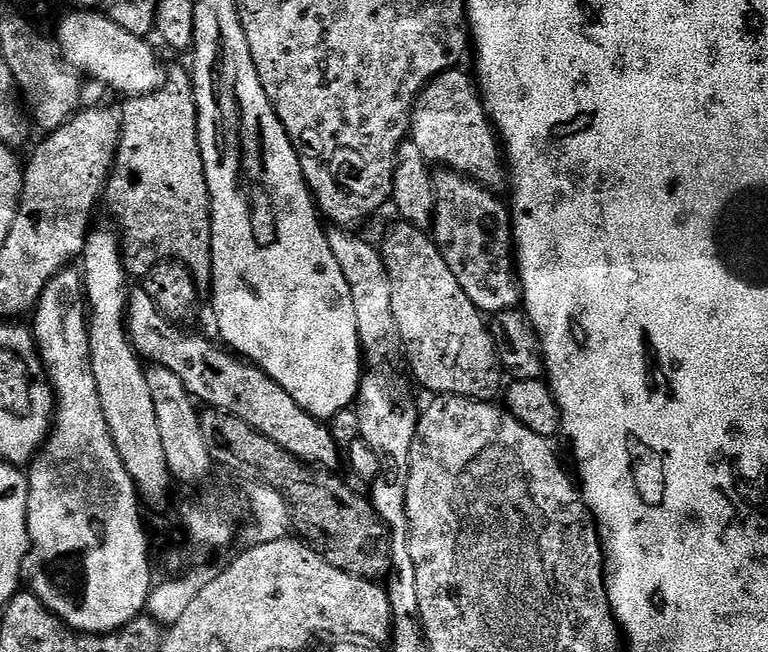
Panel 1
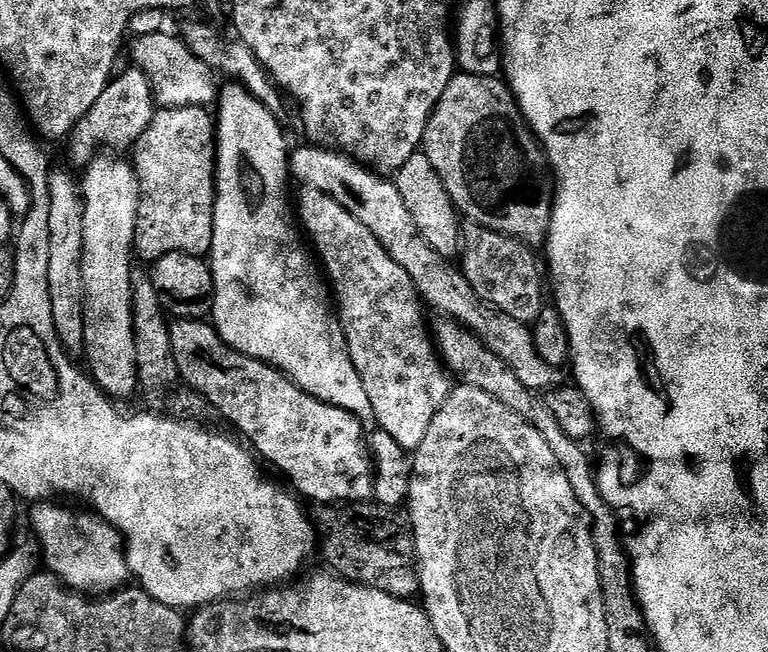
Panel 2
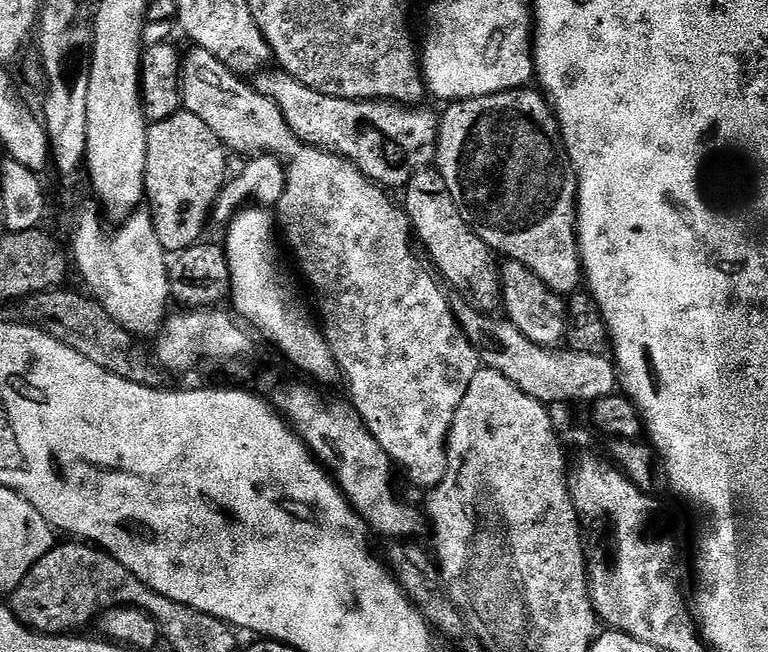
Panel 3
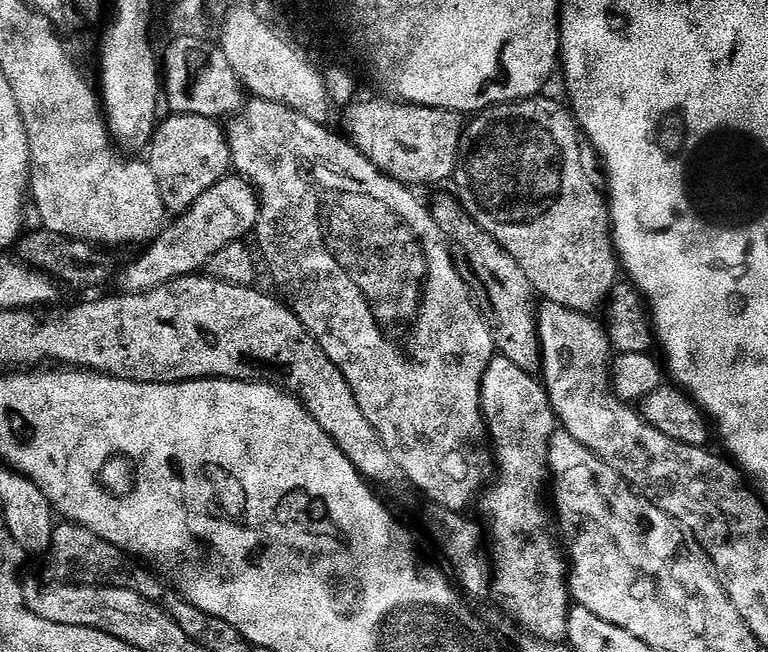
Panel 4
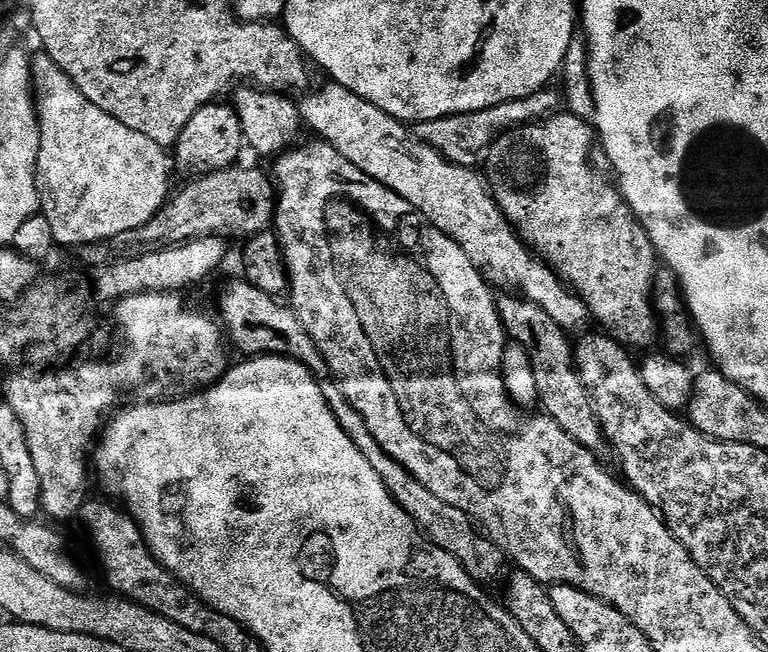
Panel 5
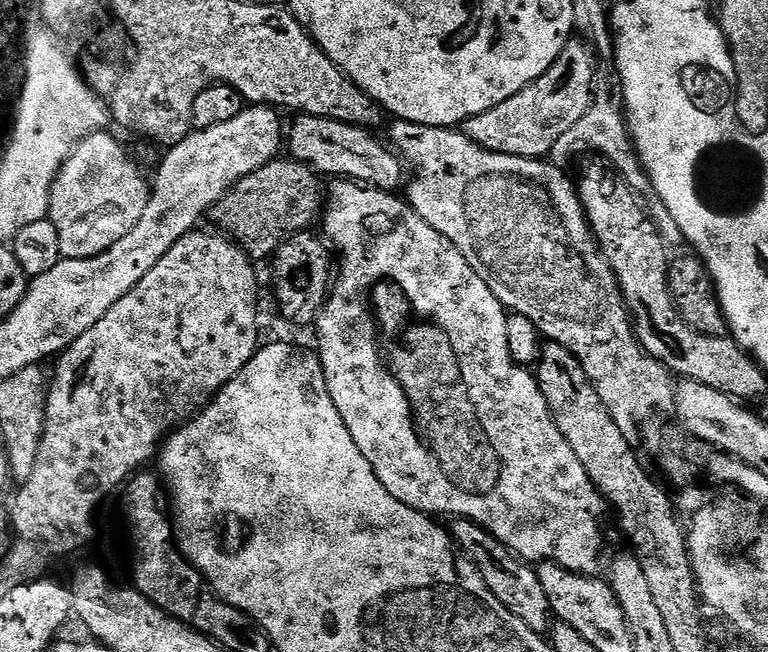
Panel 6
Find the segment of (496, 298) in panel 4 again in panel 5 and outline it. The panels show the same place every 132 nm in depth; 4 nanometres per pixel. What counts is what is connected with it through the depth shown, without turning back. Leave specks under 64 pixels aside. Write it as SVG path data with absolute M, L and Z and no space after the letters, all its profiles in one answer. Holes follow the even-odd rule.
M512 298L516 300L499 301L498 307L500 310L500 320L504 323L505 333L515 343L521 344L526 350L526 354L532 363L534 370L534 382L538 386L538 394L540 395L539 403L544 404L547 419L558 422L558 426L570 438L574 438L582 445L583 448L591 448L593 450L600 450L600 447L605 447L606 441L604 436L600 433L600 425L596 421L596 416L592 413L591 401L587 392L580 382L579 373L576 370L576 361L574 359L574 348L566 337L565 329L560 325L552 323L552 319L543 312L536 304L530 304L523 298Z

